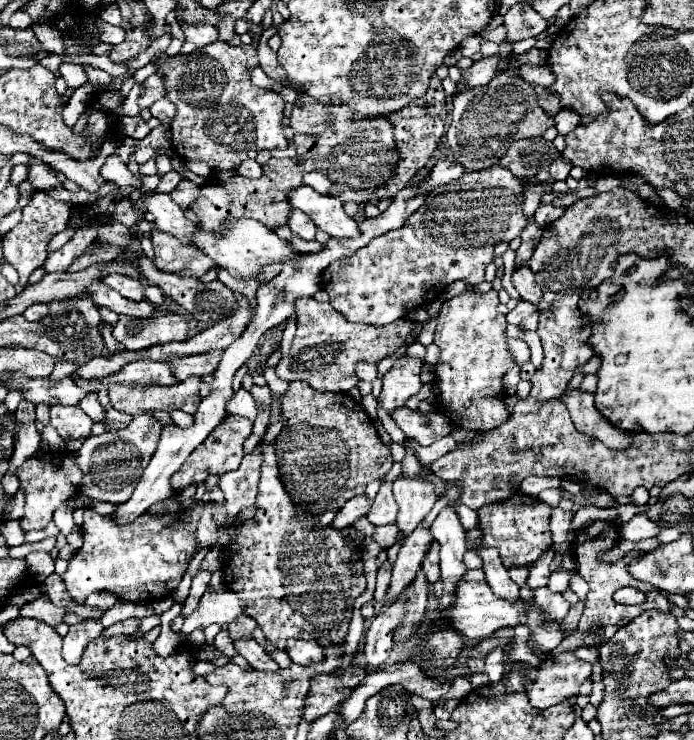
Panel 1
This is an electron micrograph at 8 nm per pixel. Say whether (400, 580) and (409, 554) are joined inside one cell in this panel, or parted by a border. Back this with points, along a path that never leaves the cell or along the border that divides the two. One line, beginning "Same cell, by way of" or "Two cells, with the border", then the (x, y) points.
Same cell, by way of (400, 567)

